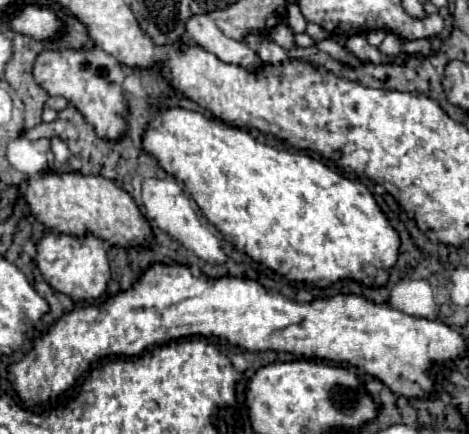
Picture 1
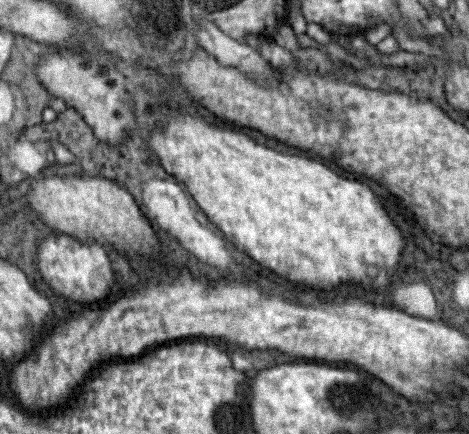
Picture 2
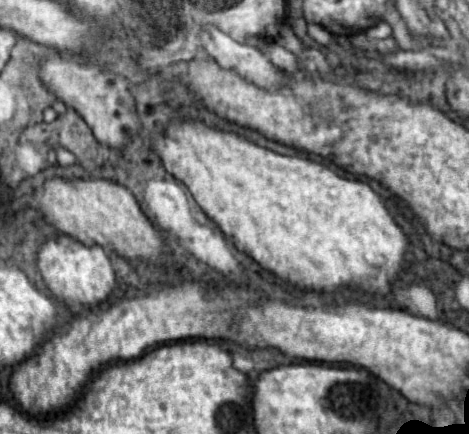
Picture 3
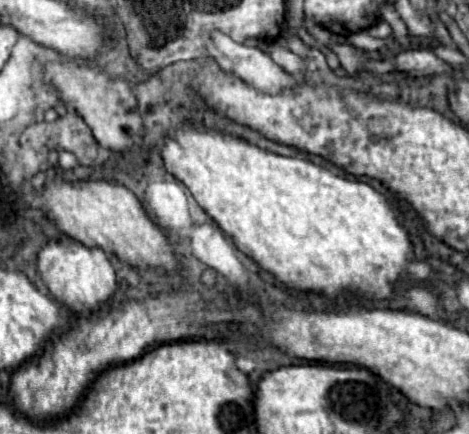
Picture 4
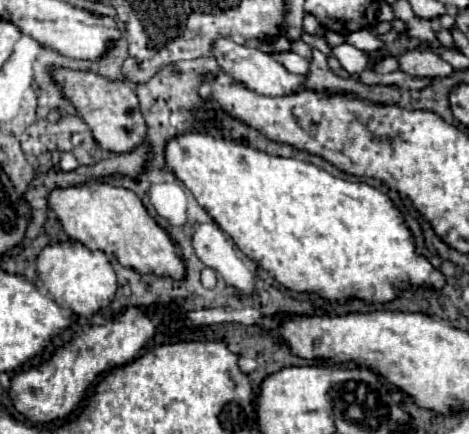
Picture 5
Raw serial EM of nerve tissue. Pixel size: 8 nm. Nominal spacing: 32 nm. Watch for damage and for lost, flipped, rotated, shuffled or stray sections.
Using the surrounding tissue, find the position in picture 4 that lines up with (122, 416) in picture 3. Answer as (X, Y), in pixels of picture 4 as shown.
(122, 416)

